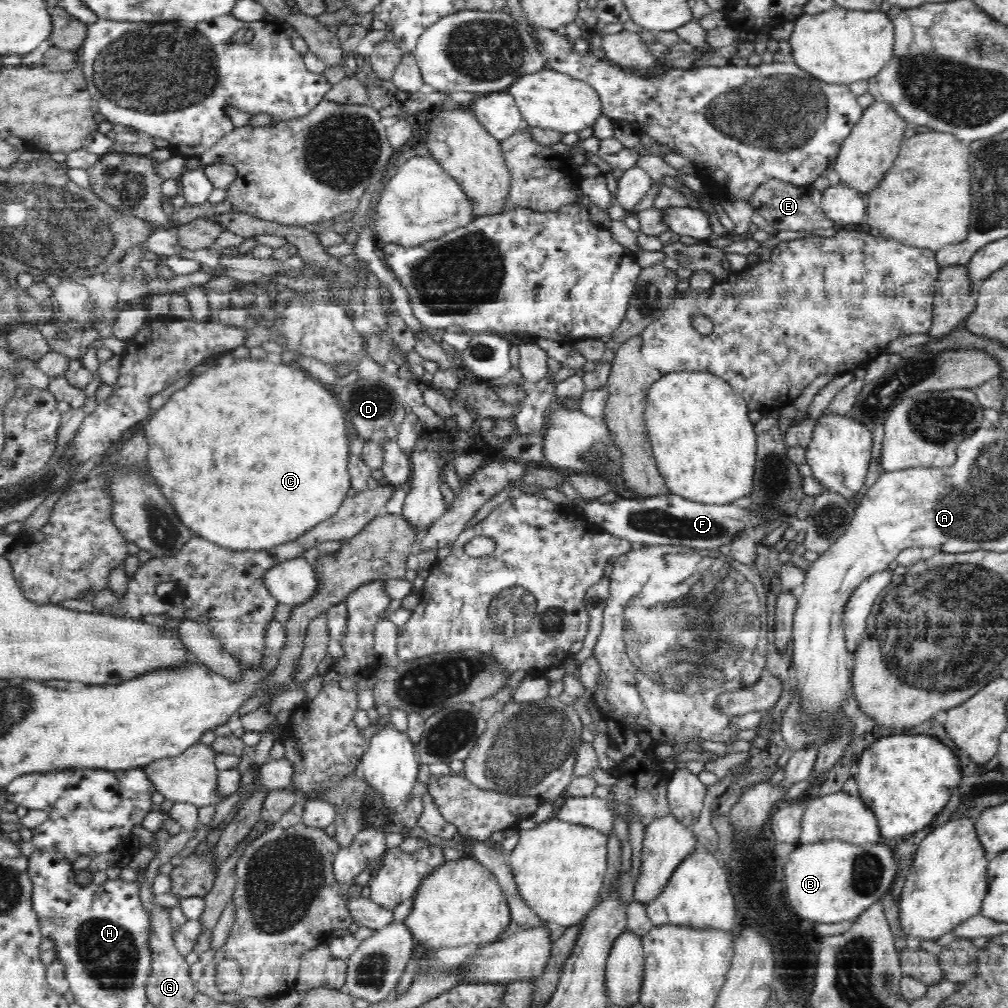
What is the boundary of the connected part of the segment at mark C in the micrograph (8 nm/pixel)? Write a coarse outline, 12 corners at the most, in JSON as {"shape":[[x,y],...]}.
{"shape":[[220,357],[146,465],[232,551],[348,498],[348,417],[294,363]]}

